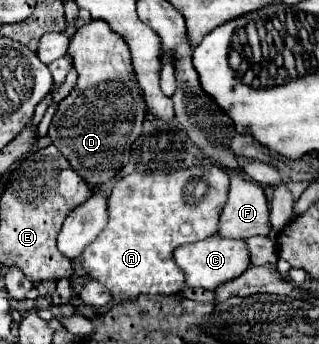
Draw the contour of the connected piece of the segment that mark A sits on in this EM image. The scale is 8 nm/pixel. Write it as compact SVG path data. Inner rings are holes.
M194 165L192 169L180 169L174 173L160 173L160 175L148 175L148 173L130 173L122 177L110 197L108 197L108 225L104 231L84 249L82 259L84 259L84 269L86 273L100 281L114 297L114 301L124 301L124 299L134 299L138 295L176 295L184 289L184 275L182 269L176 267L174 263L174 249L206 239L218 231L218 221L222 207L226 205L228 199L228 187L230 187L230 177L228 173L218 167L218 165Z

